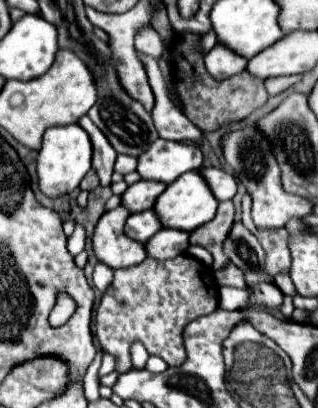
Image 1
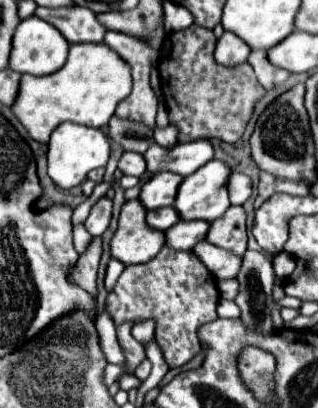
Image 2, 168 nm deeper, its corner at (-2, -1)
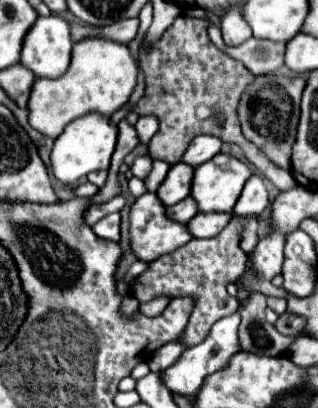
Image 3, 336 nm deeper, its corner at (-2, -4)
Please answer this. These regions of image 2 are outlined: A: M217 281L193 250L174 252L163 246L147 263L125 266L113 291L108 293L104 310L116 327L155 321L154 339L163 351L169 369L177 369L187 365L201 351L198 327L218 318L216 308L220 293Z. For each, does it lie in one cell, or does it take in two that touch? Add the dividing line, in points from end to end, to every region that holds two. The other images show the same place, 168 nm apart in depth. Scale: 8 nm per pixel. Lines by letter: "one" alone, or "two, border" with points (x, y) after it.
A: one

